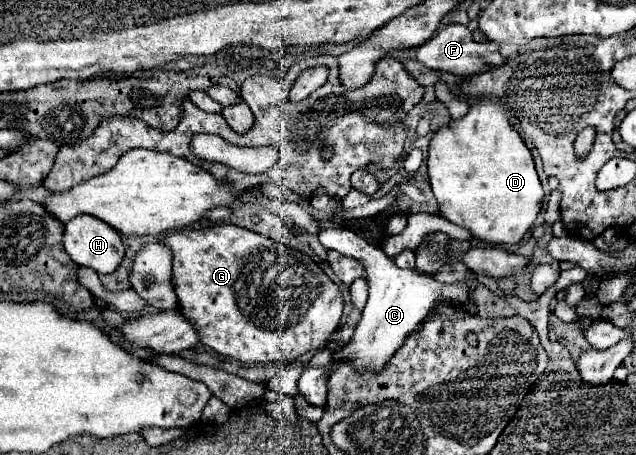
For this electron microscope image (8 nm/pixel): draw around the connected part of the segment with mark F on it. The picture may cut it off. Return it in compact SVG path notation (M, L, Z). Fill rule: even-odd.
M448 23L448 25L444 25L442 29L438 29L434 33L432 39L428 39L426 43L414 47L414 53L416 53L416 59L420 63L424 63L428 69L440 69L440 71L446 71L446 73L462 75L462 77L474 75L474 73L486 71L488 67L504 63L504 57L498 53L498 47L494 43L490 43L490 45L476 43L472 39L468 27L460 25L460 23Z

